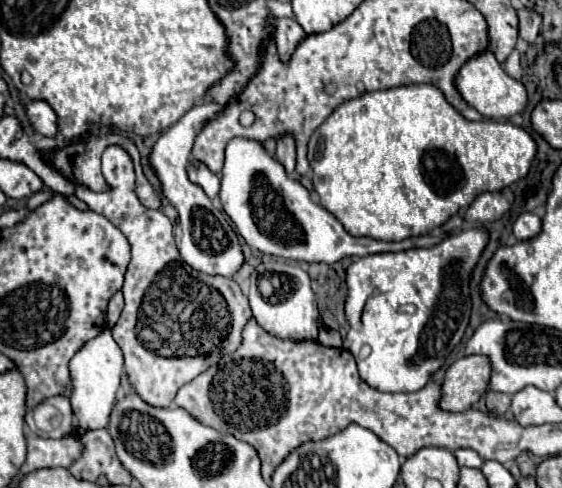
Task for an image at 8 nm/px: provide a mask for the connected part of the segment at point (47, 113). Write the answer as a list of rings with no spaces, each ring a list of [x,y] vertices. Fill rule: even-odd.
[[[31,100],[25,106],[27,118],[31,126],[43,134],[43,136],[55,136],[57,134],[57,116],[53,108],[45,100]]]

